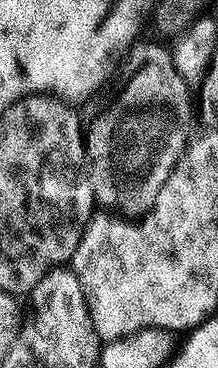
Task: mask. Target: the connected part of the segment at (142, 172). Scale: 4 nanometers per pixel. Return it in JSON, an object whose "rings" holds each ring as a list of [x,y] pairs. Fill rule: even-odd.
{"rings":[[[141,44],[133,49],[132,57],[142,65],[84,132],[97,207],[123,218],[141,218],[150,211],[192,140],[192,88],[180,78],[173,51],[158,44]]]}

